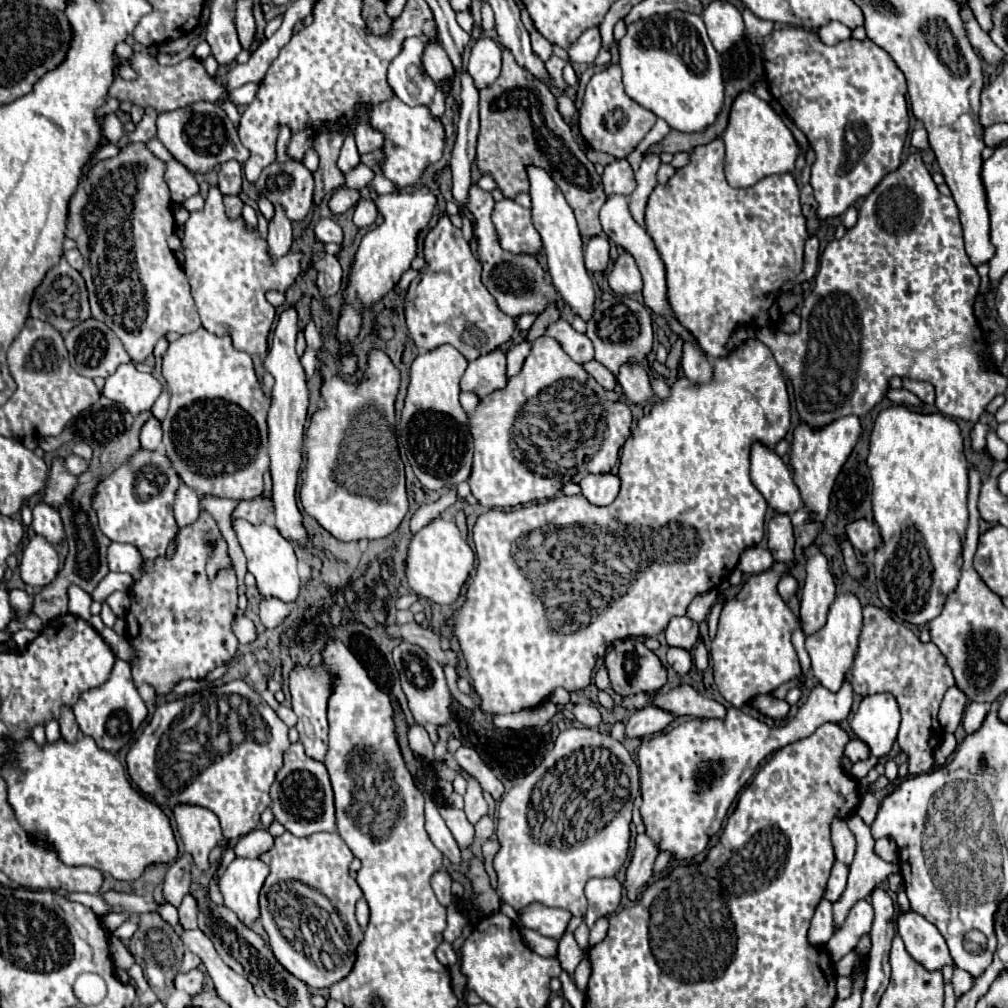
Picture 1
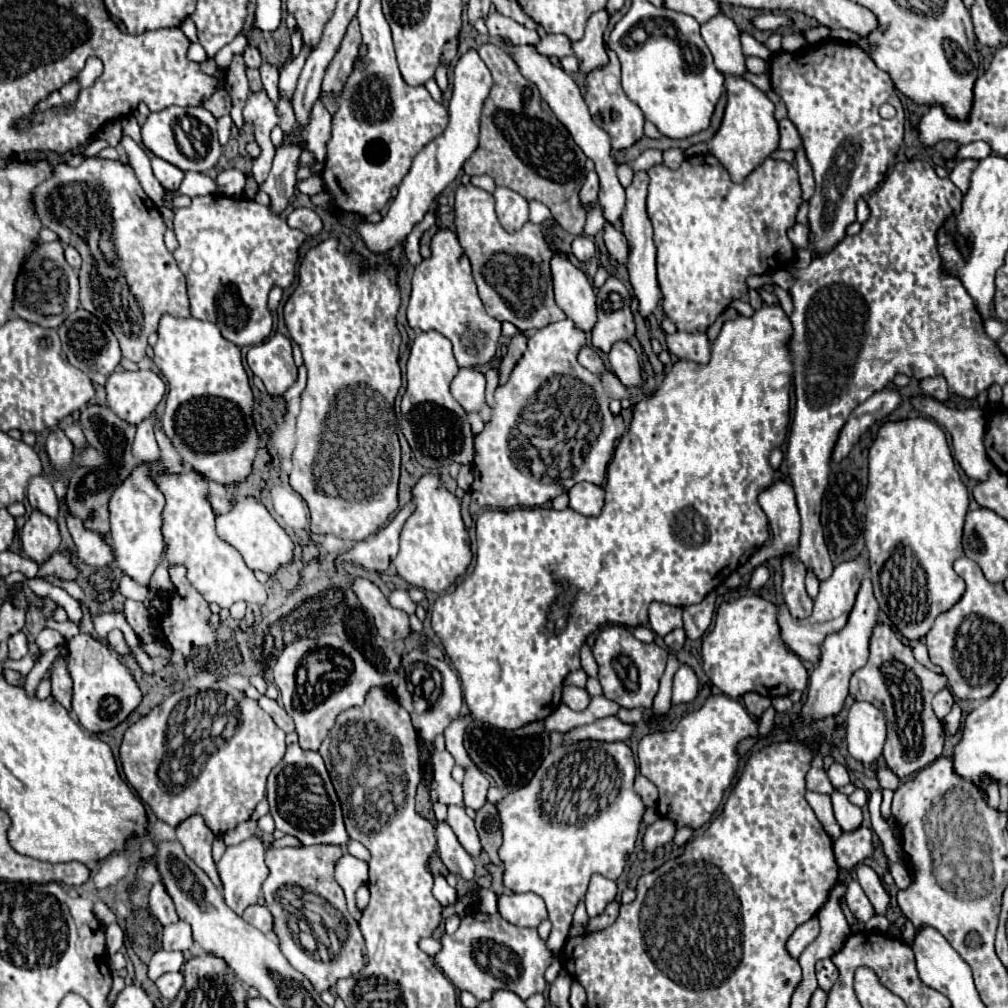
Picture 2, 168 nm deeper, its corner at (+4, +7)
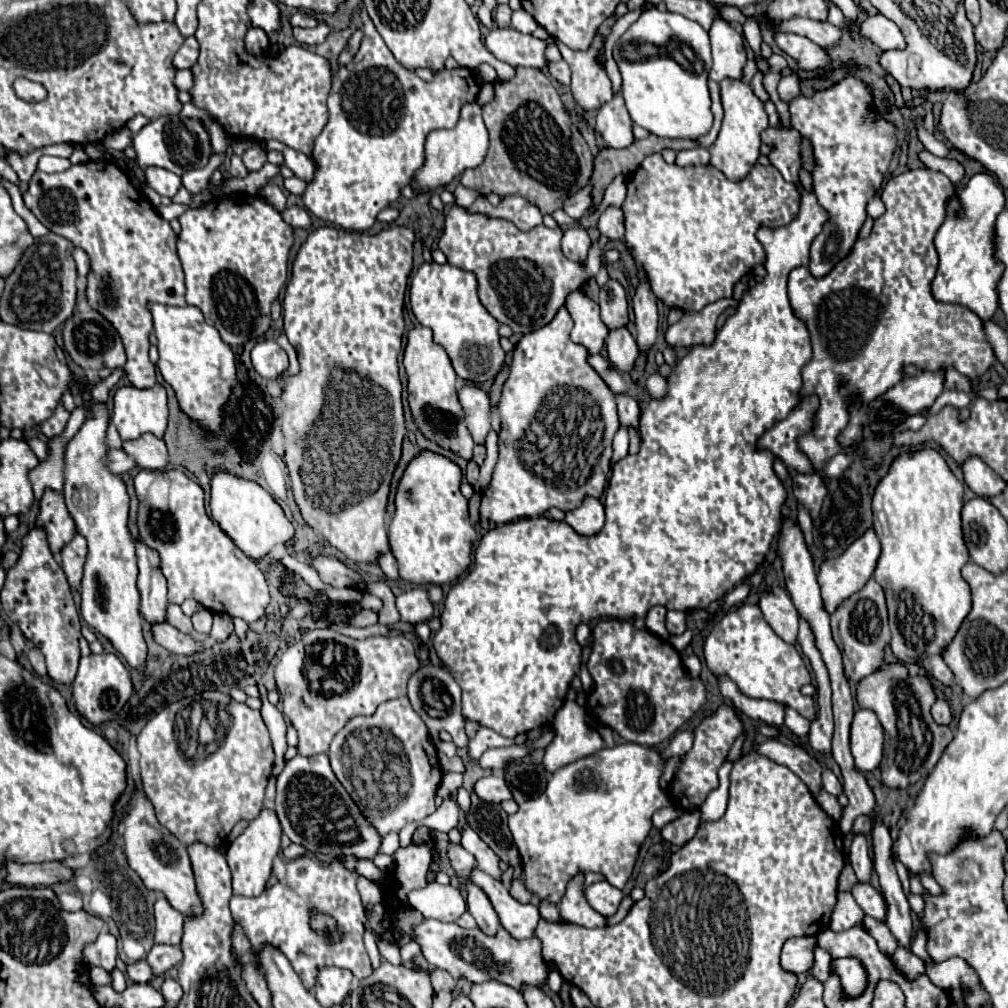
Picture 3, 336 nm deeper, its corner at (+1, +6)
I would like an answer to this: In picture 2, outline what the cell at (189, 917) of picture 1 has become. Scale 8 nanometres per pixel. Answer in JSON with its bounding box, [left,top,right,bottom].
[161,921,193,951]

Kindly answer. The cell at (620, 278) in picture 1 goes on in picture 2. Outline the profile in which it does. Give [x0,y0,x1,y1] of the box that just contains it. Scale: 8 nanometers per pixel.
[603,223,627,265]

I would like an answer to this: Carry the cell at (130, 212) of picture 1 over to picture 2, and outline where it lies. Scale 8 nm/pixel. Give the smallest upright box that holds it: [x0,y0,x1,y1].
[31,157,189,363]

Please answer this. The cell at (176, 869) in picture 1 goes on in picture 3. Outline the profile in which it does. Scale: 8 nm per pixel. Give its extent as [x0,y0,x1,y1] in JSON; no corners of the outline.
[154,894,184,944]

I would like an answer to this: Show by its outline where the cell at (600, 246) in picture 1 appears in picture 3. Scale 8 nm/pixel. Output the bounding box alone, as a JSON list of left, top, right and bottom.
[562,226,592,262]

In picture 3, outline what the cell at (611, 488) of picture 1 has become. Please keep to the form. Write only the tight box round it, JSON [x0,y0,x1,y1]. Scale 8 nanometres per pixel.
[564,496,604,536]

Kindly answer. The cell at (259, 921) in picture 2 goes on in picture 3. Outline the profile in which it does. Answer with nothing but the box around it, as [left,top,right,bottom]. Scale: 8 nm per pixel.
[230,856,372,990]

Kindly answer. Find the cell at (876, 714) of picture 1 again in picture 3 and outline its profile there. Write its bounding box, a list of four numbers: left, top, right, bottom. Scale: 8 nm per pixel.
[850,708,884,772]

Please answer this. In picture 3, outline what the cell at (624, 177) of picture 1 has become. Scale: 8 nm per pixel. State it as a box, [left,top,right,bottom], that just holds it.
[564,184,590,218]

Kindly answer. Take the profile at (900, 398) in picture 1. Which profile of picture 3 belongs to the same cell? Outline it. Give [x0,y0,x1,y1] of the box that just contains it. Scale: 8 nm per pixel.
[962,456,1006,498]

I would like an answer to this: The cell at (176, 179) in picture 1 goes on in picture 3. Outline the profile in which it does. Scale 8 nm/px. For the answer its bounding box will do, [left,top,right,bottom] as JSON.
[146,166,182,198]

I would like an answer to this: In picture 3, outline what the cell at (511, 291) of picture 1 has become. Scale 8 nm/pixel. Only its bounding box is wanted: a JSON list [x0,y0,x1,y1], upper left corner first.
[438,204,602,334]

